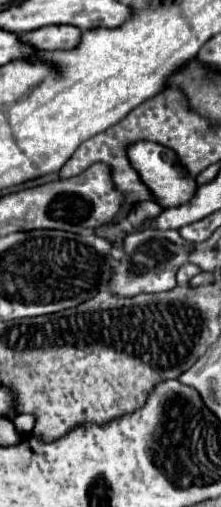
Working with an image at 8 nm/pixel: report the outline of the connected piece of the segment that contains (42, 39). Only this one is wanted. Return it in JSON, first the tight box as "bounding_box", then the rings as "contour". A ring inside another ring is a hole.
{"bounding_box":[22,24,82,50],"contour":[[[54,24],[54,26],[42,26],[38,30],[26,32],[22,34],[22,40],[26,44],[36,46],[38,50],[72,50],[80,44],[82,38],[82,30],[76,26],[62,26],[62,24]]]}

